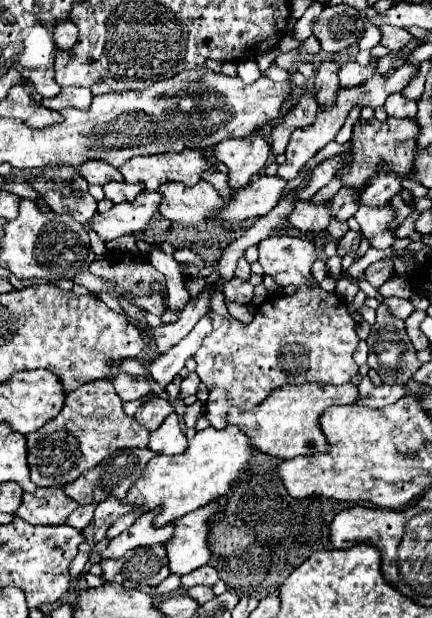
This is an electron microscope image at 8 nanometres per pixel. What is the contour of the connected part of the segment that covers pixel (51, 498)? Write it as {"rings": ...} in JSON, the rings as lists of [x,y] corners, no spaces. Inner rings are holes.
{"rings":[[[61,488],[53,490],[37,490],[35,494],[25,492],[25,498],[17,510],[17,516],[29,524],[45,524],[59,526],[65,524],[67,516],[77,510],[79,504],[69,498]]]}

